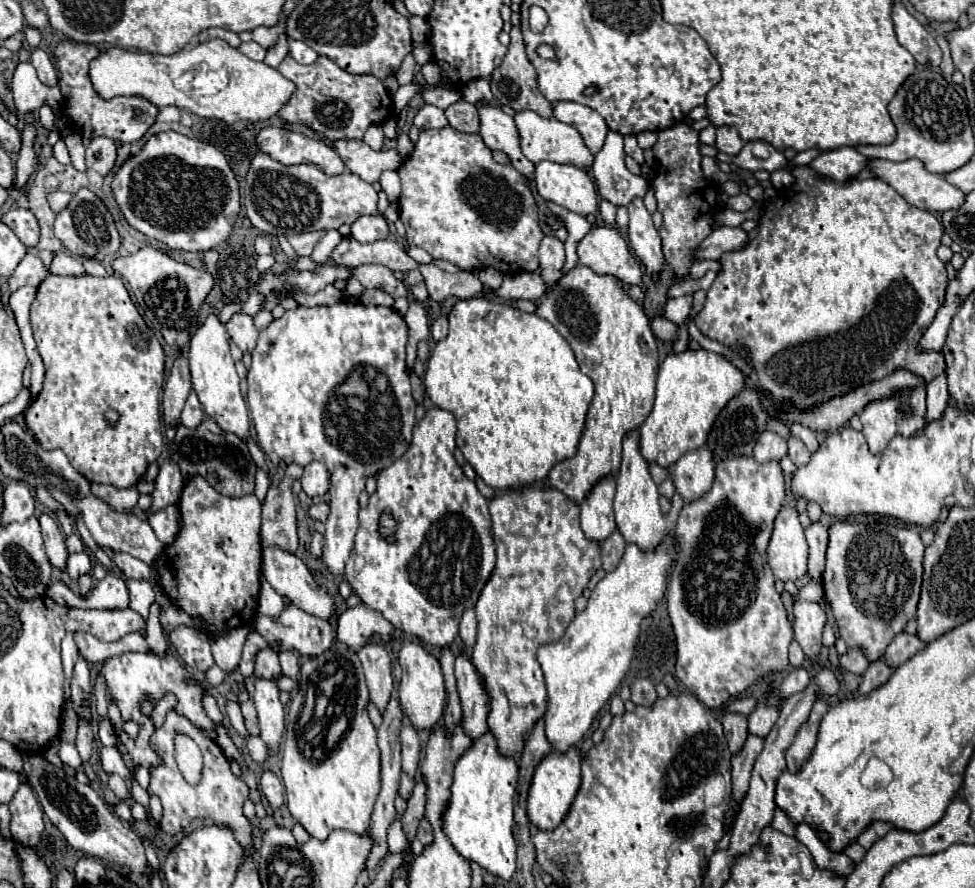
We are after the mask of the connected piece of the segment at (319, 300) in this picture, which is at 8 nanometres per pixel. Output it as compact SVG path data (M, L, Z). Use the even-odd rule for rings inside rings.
M334 285L324 287L322 291L318 291L316 295L306 295L306 293L298 293L294 295L298 305L306 305L306 307L314 307L314 305L334 305L338 301L344 299L344 293L338 291Z

